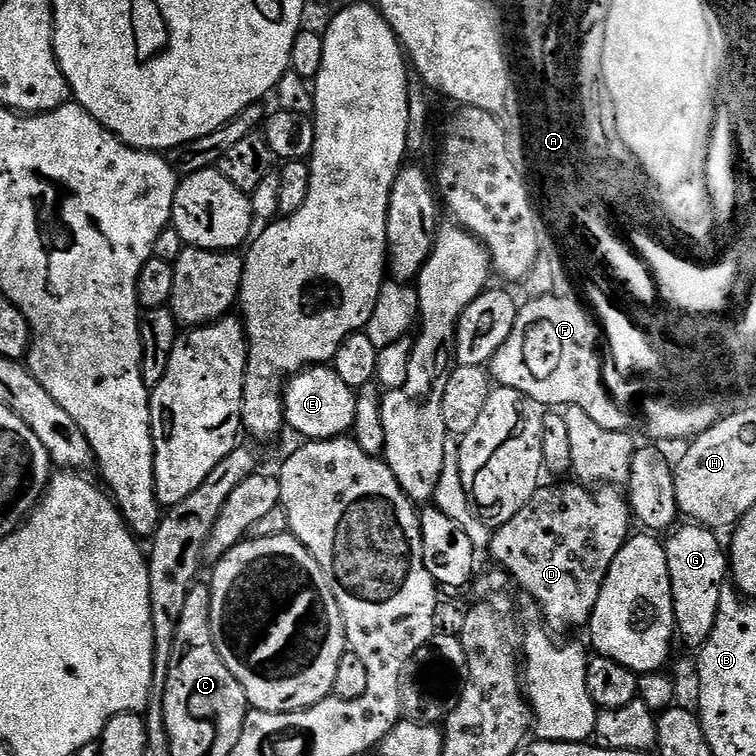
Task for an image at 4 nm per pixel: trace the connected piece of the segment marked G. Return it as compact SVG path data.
M684 522L667 537L669 540L664 544L666 562L670 570L676 630L679 639L684 639L692 650L699 649L700 645L710 638L714 622L718 618L720 591L730 576L728 553L725 545L720 545L716 536L719 535L713 529L702 524Z

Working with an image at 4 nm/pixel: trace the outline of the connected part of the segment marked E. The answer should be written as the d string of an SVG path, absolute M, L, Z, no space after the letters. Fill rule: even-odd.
M309 366L287 381L282 393L284 398L284 422L305 441L332 440L335 436L351 433L356 409L356 392L342 378L338 378L331 366Z

